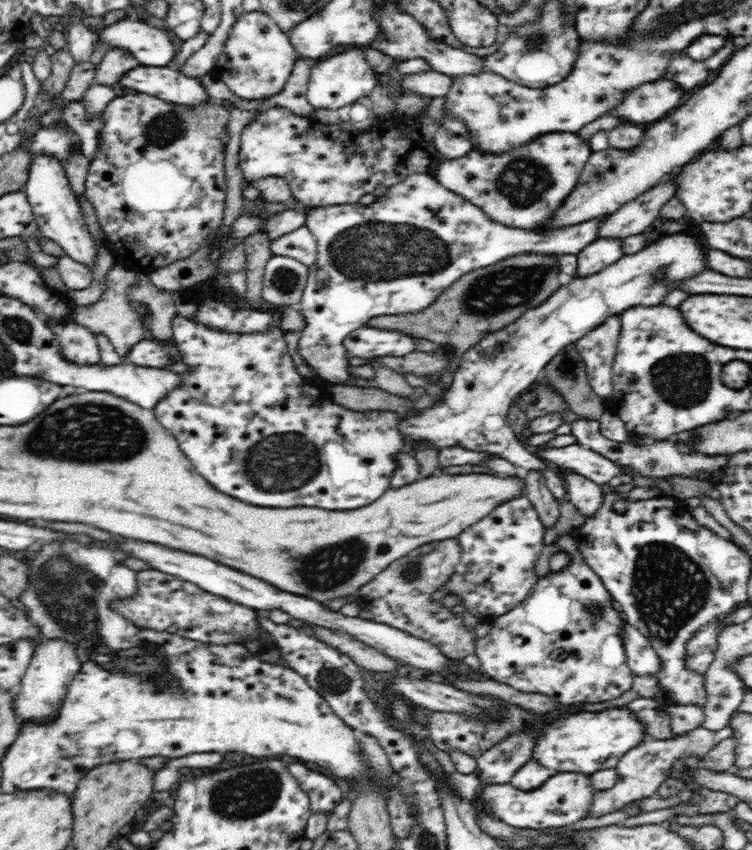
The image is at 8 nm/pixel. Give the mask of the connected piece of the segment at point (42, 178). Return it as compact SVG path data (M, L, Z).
M44 153L34 155L23 191L32 205L34 217L43 238L57 242L63 248L64 254L91 269L97 255L96 247L80 211L78 198L68 183L62 161L54 155Z

